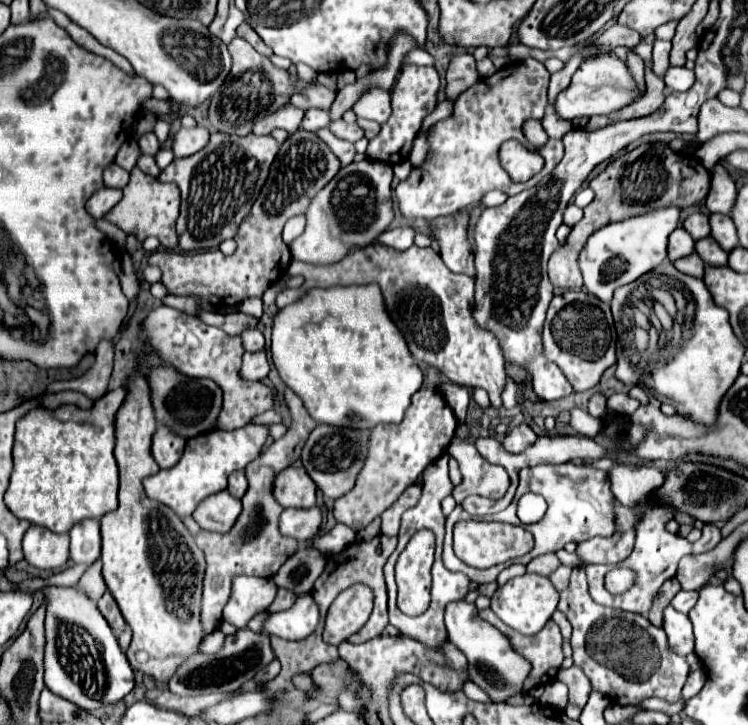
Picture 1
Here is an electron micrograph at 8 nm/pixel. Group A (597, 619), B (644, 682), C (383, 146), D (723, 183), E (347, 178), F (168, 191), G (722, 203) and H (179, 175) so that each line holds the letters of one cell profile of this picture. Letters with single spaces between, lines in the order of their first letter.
A B
C
D G
E
F
H

